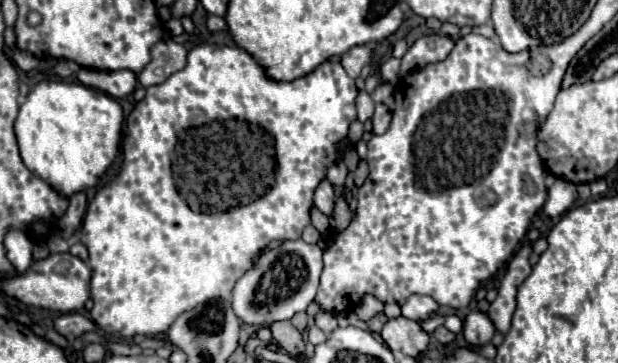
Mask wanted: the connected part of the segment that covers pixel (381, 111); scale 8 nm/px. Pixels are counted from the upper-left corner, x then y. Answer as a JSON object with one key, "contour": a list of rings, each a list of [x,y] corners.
{"contour":[[[378,103],[377,106],[375,106],[372,117],[372,133],[376,135],[385,133],[387,128],[389,128],[390,122],[391,112],[389,112],[389,108],[387,108],[385,104]]]}

